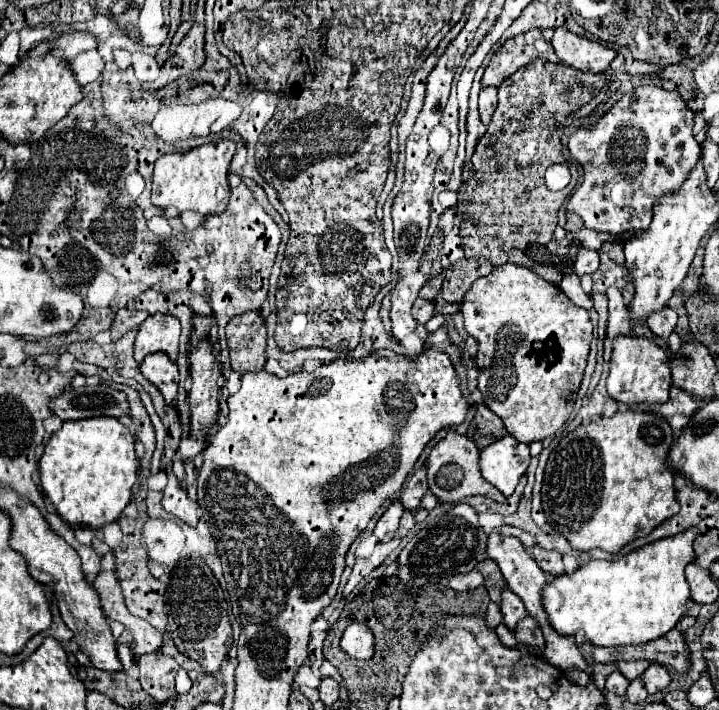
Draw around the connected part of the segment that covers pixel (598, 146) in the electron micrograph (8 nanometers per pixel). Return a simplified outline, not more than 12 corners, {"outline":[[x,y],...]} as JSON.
{"outline":[[635,86],[569,138],[585,228],[647,230],[697,166],[679,92]]}

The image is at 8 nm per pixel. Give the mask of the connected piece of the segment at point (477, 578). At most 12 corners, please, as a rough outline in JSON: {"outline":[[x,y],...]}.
{"outline":[[477,570],[457,574],[449,580],[449,588],[463,592],[483,584]]}

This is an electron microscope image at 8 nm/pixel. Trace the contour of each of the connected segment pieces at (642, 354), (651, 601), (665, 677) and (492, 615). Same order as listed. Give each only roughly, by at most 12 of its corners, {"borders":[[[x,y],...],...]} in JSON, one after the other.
{"borders":[[[647,338],[613,342],[607,392],[621,404],[665,404],[665,352]],[[689,530],[543,586],[561,636],[611,648],[687,610]],[[651,664],[639,678],[649,694],[671,680],[667,668]],[[489,604],[485,622],[495,630],[501,622],[501,610],[497,604]]]}

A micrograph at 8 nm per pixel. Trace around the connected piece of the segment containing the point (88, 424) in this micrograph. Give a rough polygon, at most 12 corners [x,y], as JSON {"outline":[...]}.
{"outline":[[117,418],[63,422],[39,462],[71,528],[117,522],[137,482]]}

